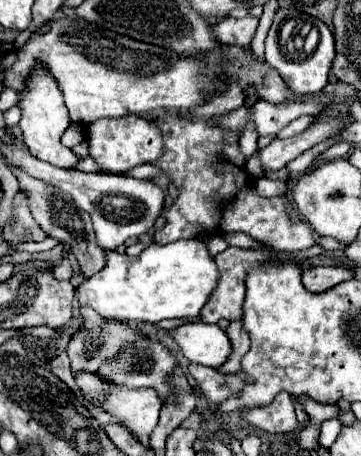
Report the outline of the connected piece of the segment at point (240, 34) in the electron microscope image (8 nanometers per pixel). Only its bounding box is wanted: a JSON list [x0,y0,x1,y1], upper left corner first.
[212,16,258,46]

